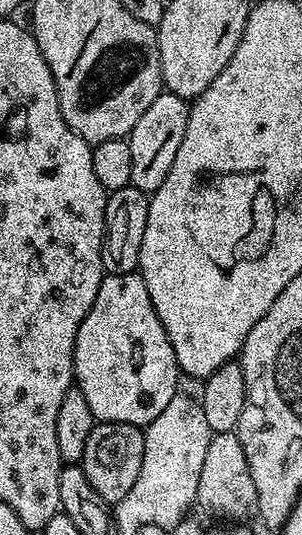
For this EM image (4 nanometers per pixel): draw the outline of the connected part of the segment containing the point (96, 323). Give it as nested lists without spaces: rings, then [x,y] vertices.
[[[106,274],[88,316],[84,316],[76,332],[74,345],[74,382],[76,389],[84,392],[84,400],[88,400],[94,419],[145,428],[164,412],[168,400],[179,393],[178,378],[178,361],[172,352],[168,332],[164,332],[164,324],[160,324],[160,316],[156,316],[156,308],[152,308],[152,296],[148,296],[141,274]]]

